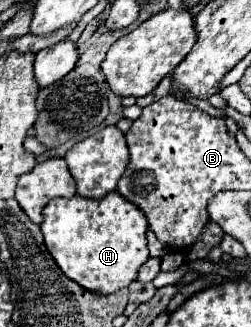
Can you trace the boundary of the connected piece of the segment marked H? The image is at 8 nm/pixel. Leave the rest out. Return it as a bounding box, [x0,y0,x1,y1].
[42,191,150,295]

